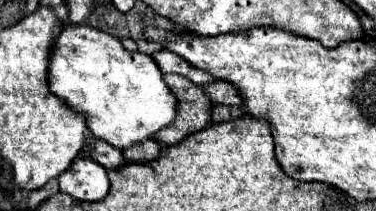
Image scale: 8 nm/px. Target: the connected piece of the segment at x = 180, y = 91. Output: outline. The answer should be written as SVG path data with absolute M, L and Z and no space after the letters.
M165 74L163 78L177 96L179 106L175 122L165 130L159 130L159 134L155 134L153 138L159 144L173 146L187 138L189 134L207 128L211 124L213 106L211 102L207 102L207 94L203 94L203 88L195 86L189 78L183 78L181 74Z

